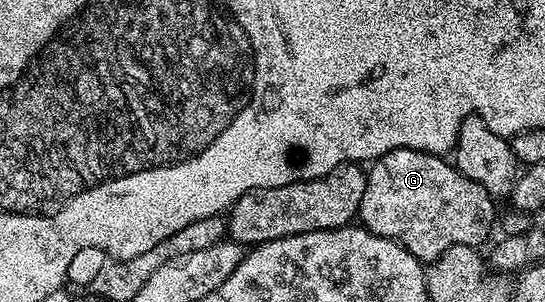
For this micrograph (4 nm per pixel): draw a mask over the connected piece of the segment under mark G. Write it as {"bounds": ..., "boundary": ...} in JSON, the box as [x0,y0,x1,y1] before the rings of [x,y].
{"bounds":[358,148,496,262],"boundary":[[[398,148],[379,157],[366,169],[365,192],[361,194],[358,223],[381,238],[396,240],[413,258],[424,262],[436,260],[449,246],[482,245],[482,240],[491,232],[491,223],[495,220],[496,201],[480,184],[465,178],[443,156],[434,156],[431,152],[418,152],[408,148]]]}

